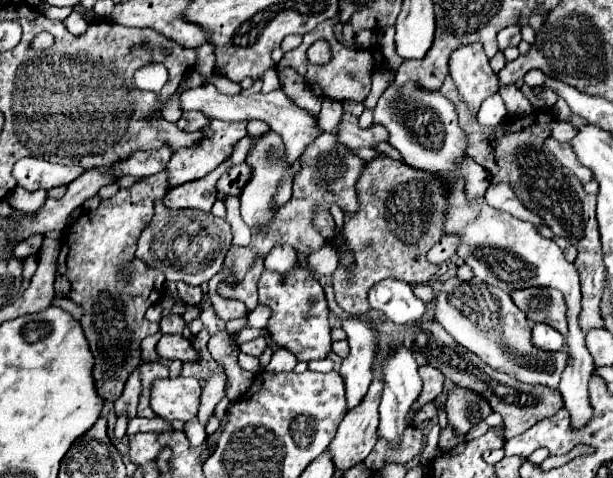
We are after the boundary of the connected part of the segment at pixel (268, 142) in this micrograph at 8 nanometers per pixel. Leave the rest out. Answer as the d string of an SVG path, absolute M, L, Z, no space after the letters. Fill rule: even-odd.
M266 132L264 136L260 136L256 146L254 146L254 152L250 152L250 156L246 158L246 164L252 168L252 180L242 190L240 214L242 214L242 220L250 228L252 226L264 228L264 226L268 226L272 222L272 218L276 214L276 212L270 210L272 202L276 202L276 208L280 208L292 196L292 178L294 178L294 174L292 174L292 168L286 166L282 138L274 136L274 132Z

